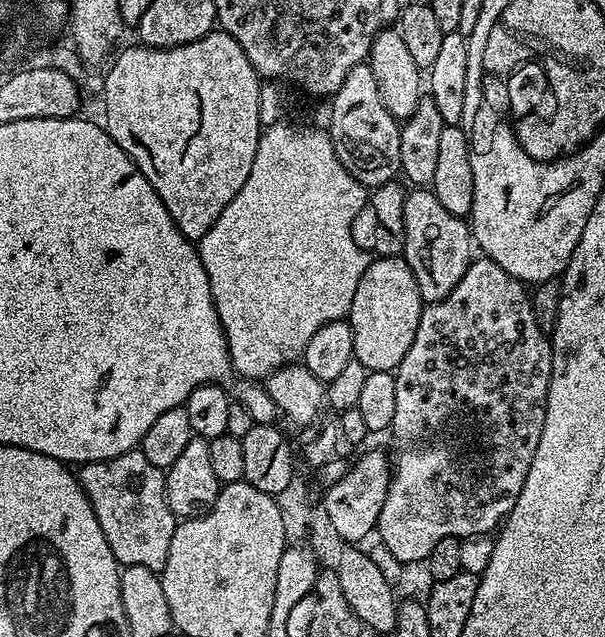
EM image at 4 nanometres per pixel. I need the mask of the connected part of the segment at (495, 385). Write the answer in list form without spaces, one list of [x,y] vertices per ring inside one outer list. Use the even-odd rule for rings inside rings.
[[[488,258],[474,259],[470,263],[469,269],[463,274],[463,278],[459,278],[459,286],[455,286],[455,290],[451,290],[451,294],[447,294],[447,298],[443,298],[434,304],[425,304],[421,310],[421,317],[419,318],[419,330],[415,330],[415,342],[411,342],[411,350],[407,350],[407,354],[403,354],[403,362],[399,362],[399,366],[395,370],[395,418],[393,419],[393,426],[391,429],[391,436],[397,439],[397,444],[401,449],[397,452],[397,460],[392,461],[391,464],[391,479],[389,482],[389,489],[387,490],[387,498],[383,502],[383,510],[379,510],[379,518],[377,519],[377,526],[375,529],[376,535],[381,535],[379,540],[380,547],[391,550],[391,554],[395,554],[395,558],[400,564],[419,564],[428,561],[431,550],[435,550],[438,542],[443,542],[443,538],[451,538],[456,536],[458,538],[466,538],[465,536],[485,536],[496,533],[500,529],[502,523],[509,516],[509,512],[515,506],[515,502],[519,498],[519,490],[523,490],[523,482],[527,478],[527,470],[531,470],[531,458],[535,458],[535,450],[539,450],[539,438],[543,434],[543,422],[545,421],[545,411],[547,410],[547,390],[549,383],[553,377],[553,345],[550,337],[539,326],[539,322],[535,322],[535,310],[533,309],[533,301],[531,299],[531,292],[522,281],[517,280],[511,274],[507,274],[507,270],[503,270],[503,266],[499,266],[495,261]],[[460,416],[465,416],[465,444],[457,445],[449,441],[449,436],[445,431],[449,428],[449,423],[452,420],[457,420]]]

